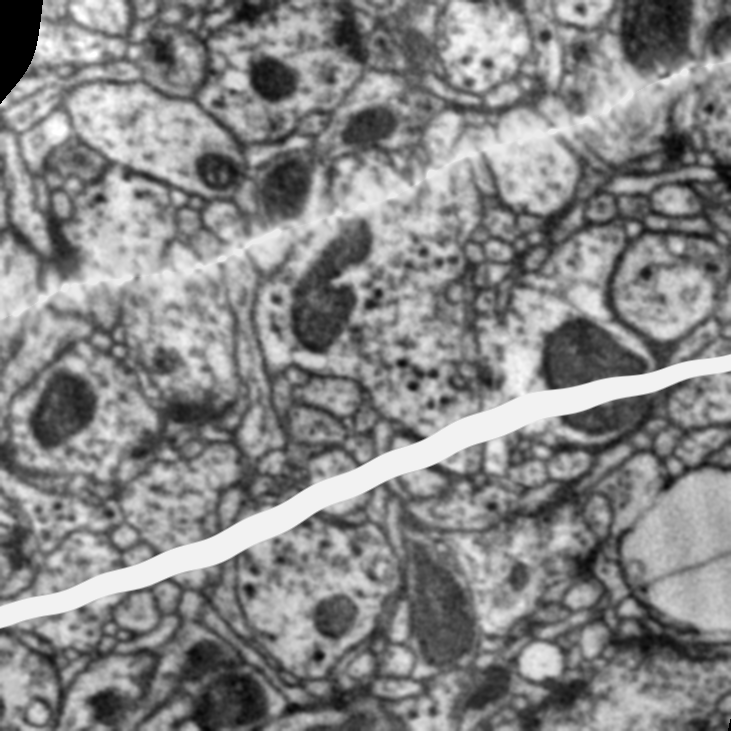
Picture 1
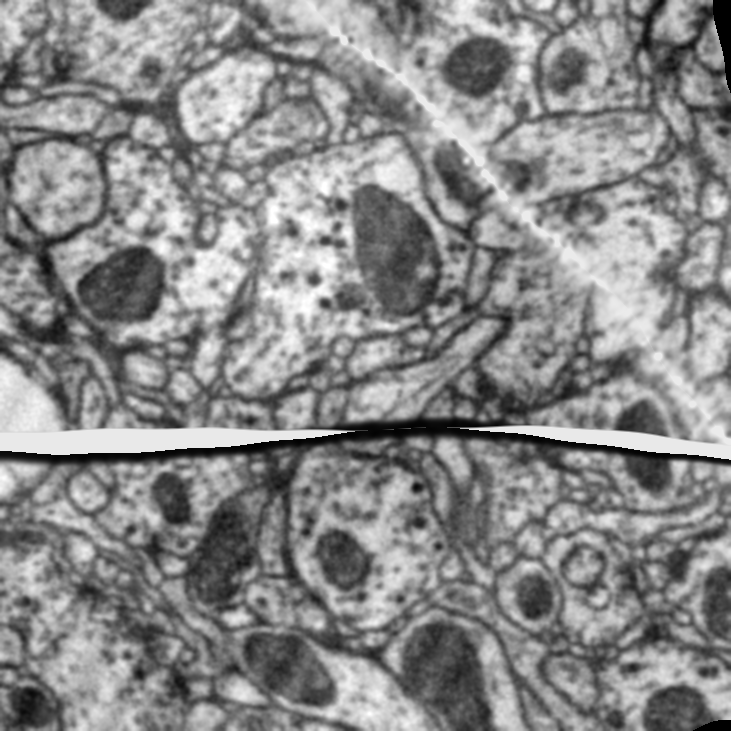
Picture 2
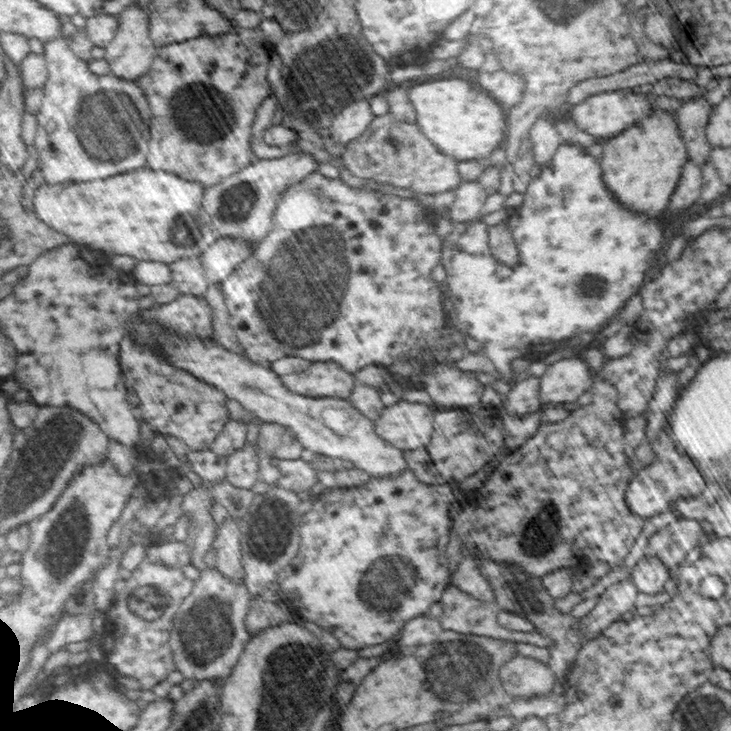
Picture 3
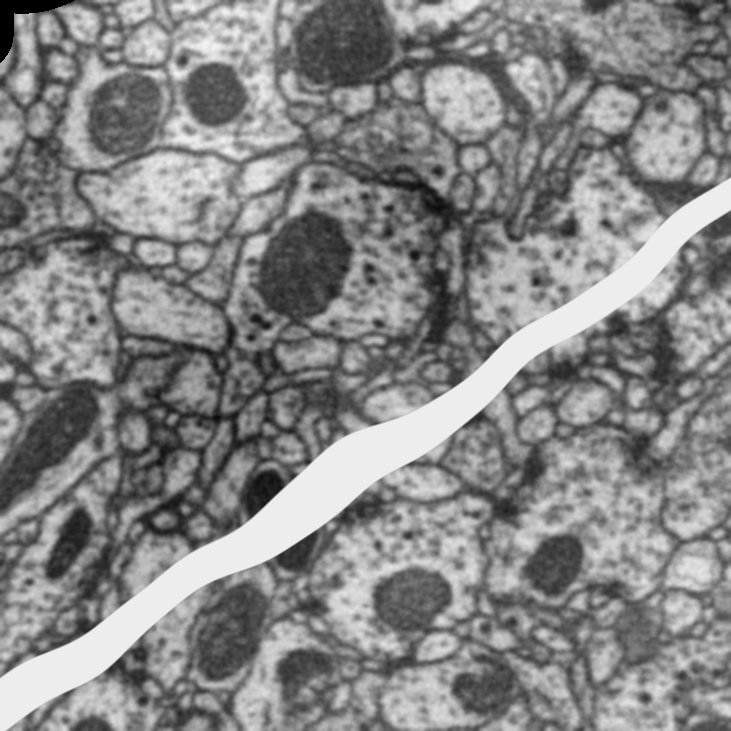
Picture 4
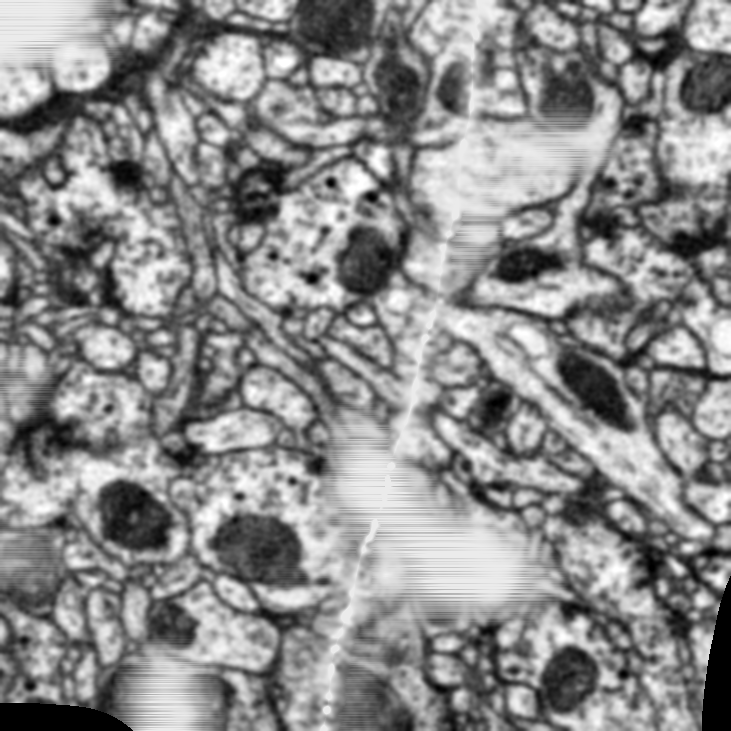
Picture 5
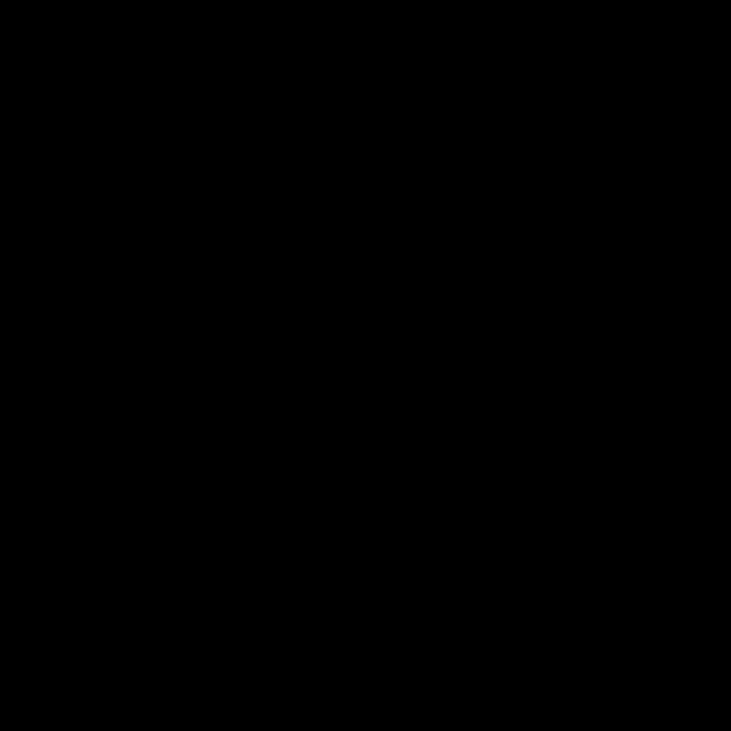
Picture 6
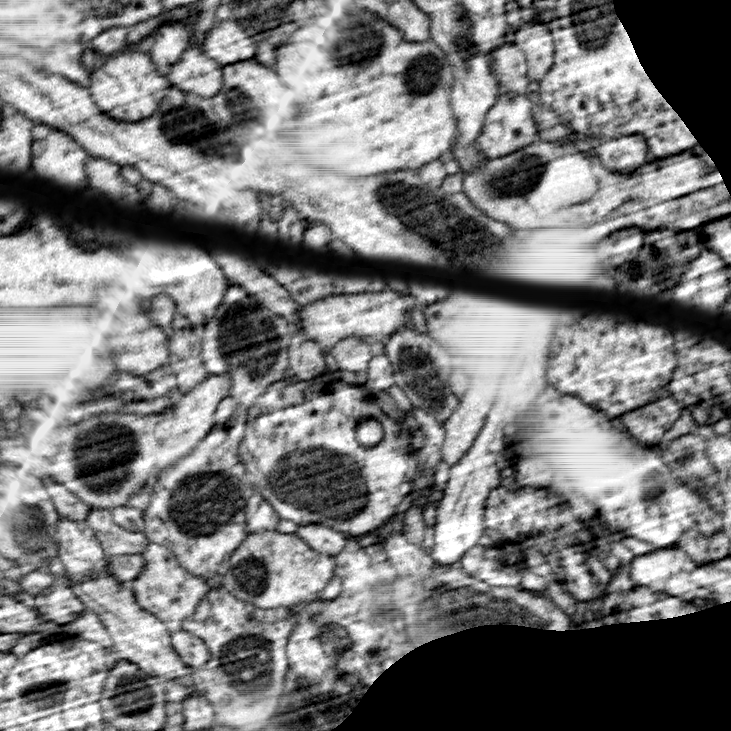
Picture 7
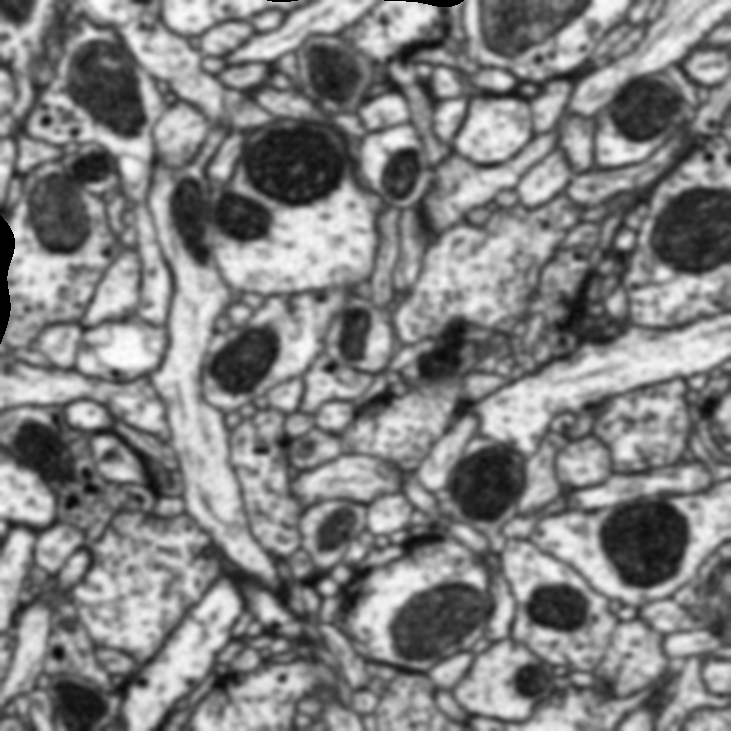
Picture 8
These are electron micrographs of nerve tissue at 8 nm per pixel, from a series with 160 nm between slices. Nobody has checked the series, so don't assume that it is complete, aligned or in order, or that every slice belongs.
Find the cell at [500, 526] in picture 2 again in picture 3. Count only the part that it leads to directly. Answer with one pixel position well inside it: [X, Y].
[241, 471]

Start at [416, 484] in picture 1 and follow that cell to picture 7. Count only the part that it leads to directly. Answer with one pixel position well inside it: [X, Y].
[373, 317]

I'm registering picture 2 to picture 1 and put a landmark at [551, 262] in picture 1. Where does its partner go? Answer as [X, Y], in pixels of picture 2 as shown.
[180, 196]

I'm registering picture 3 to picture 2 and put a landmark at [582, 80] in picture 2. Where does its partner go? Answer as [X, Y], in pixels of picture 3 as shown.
[94, 141]

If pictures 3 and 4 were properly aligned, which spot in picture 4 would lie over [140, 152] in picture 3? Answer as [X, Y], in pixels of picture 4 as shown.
[153, 139]

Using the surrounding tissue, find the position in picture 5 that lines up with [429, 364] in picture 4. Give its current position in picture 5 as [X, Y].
[235, 345]

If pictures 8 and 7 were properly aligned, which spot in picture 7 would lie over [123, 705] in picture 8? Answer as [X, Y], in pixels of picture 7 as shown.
[652, 477]

